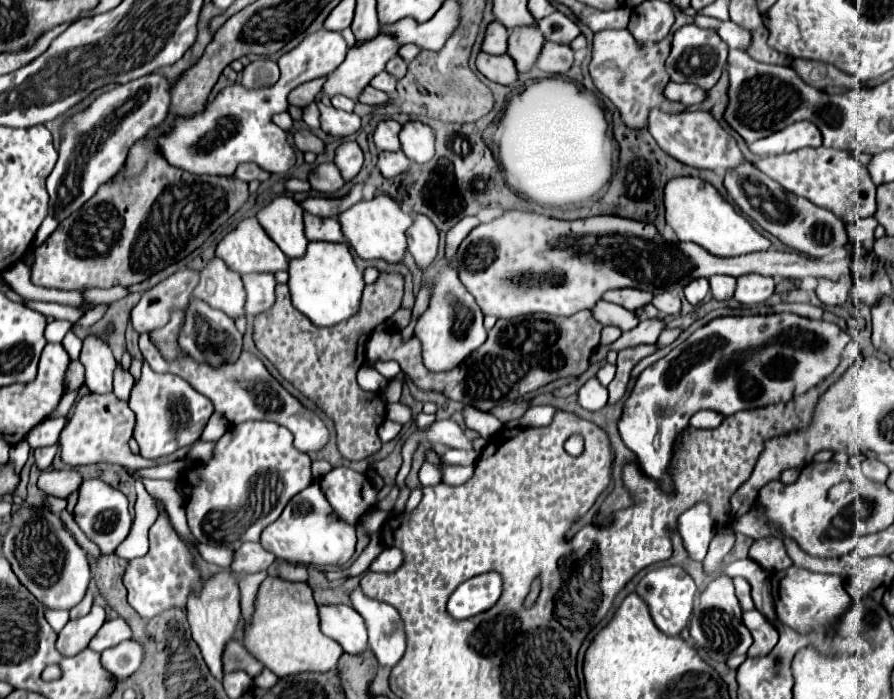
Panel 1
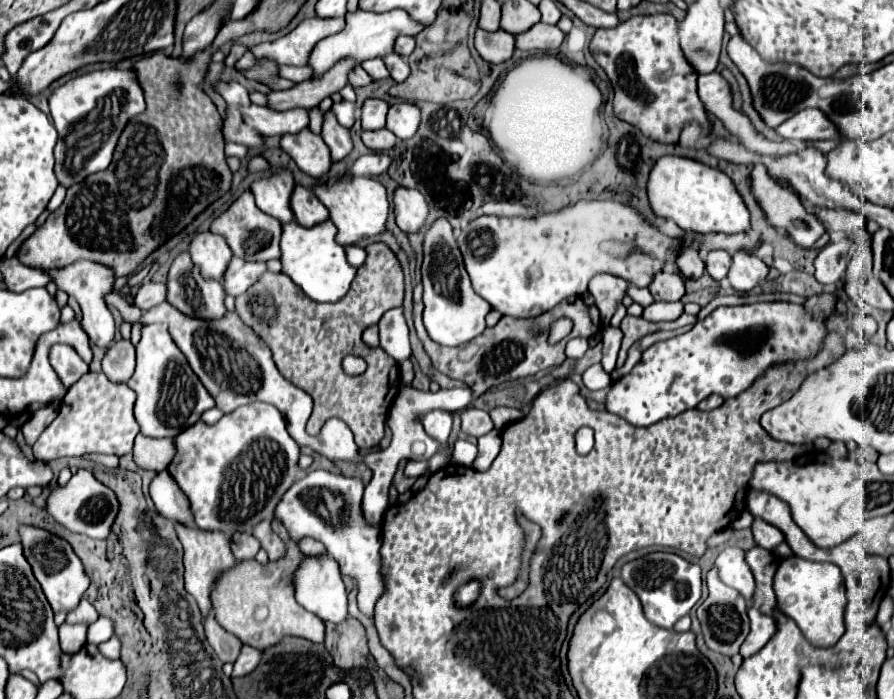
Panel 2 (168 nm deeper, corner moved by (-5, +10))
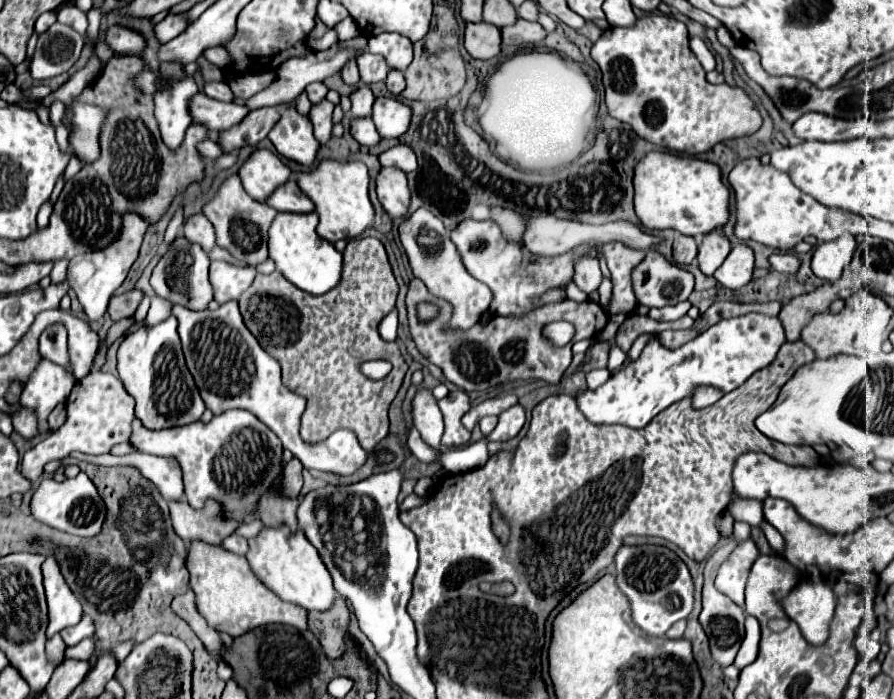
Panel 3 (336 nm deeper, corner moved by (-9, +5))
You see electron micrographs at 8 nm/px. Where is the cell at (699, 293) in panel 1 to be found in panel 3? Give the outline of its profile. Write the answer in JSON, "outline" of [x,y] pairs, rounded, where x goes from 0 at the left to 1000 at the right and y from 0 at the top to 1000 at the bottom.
{"outline":[[[756,336],[754,342],[754,373],[758,379],[772,379],[779,373],[781,365],[781,348],[776,339],[767,339],[767,336]]]}

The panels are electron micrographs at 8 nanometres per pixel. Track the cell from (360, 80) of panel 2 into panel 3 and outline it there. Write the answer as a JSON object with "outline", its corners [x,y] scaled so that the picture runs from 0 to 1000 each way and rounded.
{"outline":[[[391,87],[391,93],[385,96],[380,107],[383,107],[385,119],[389,119],[389,122],[400,122],[403,119],[403,104],[400,104],[400,96],[398,96],[398,87]]]}

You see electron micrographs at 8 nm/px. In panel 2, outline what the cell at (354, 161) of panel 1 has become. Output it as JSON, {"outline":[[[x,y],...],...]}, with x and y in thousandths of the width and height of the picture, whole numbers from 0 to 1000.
{"outline":[[[371,157],[362,160],[362,177],[360,177],[360,200],[369,212],[369,223],[374,232],[387,226],[394,215],[394,200],[391,200],[391,186],[378,177],[376,166]]]}

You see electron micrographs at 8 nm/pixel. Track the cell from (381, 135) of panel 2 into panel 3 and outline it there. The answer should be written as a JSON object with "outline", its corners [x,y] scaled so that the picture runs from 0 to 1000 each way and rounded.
{"outline":[[[394,170],[391,190],[403,207],[409,207],[409,210],[418,210],[427,202],[427,196],[421,187],[421,179],[416,176],[416,170]]]}

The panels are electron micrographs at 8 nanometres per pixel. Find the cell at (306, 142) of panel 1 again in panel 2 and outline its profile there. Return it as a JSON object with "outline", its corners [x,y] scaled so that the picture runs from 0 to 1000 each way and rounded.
{"outline":[[[273,152],[268,155],[273,177],[289,186],[293,195],[313,195],[313,192],[331,192],[345,180],[345,157],[327,155],[320,160],[300,157],[298,152]]]}

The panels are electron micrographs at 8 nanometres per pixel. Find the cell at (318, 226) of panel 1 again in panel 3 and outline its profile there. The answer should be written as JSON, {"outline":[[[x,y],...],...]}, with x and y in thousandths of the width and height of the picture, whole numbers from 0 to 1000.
{"outline":[[[322,259],[315,268],[311,268],[300,285],[300,293],[315,305],[349,305],[351,302],[349,285],[345,285],[336,273],[331,259]]]}

